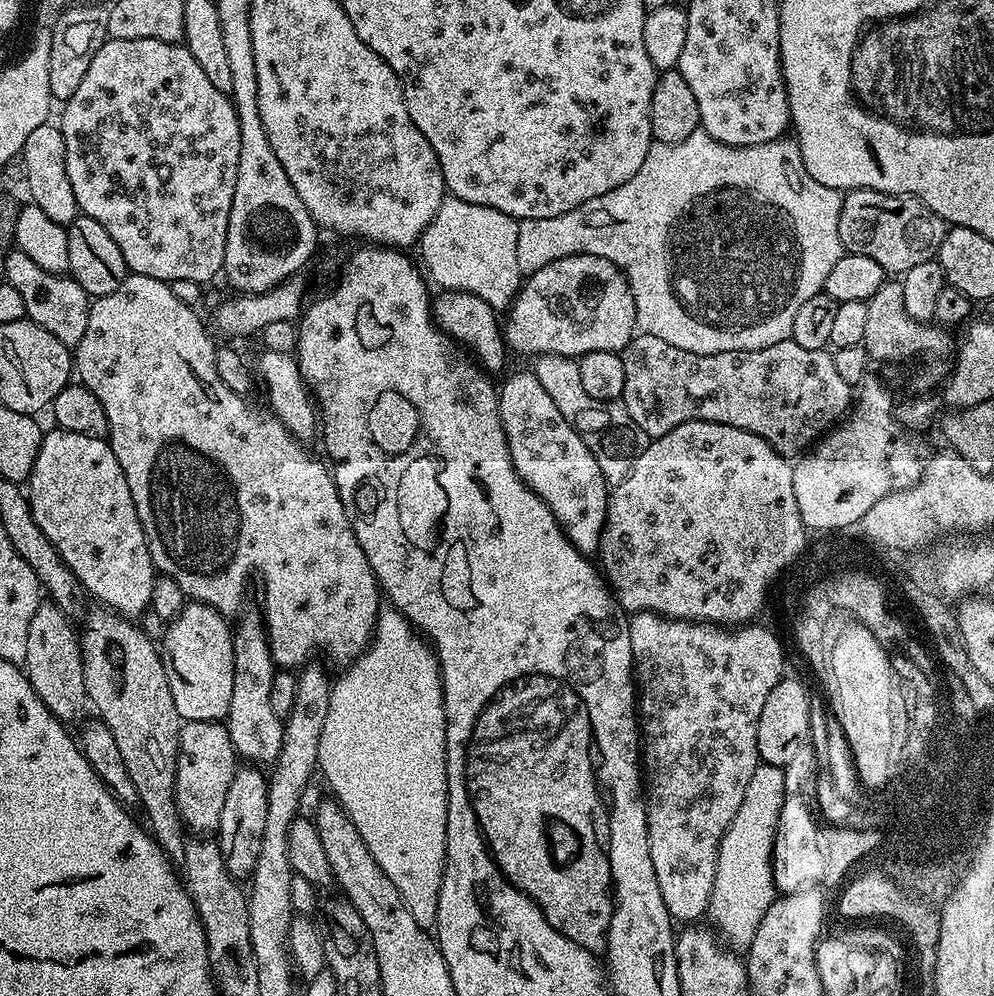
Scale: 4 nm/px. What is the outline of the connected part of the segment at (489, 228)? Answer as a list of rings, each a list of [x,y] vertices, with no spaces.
[[[449,195],[442,202],[442,206],[438,206],[438,214],[434,214],[430,226],[426,226],[426,230],[420,235],[418,251],[420,251],[421,261],[419,260],[419,263],[427,279],[433,285],[437,284],[437,289],[469,292],[482,298],[482,302],[486,302],[491,308],[511,309],[512,302],[516,299],[522,283],[522,274],[518,270],[519,225],[519,220],[502,214],[502,210],[494,210],[490,206],[478,206],[474,202],[466,202],[458,199],[457,196]]]

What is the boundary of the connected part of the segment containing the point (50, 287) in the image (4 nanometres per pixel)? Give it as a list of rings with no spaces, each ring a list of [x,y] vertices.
[[[12,250],[5,258],[4,272],[8,275],[5,276],[7,283],[12,284],[18,294],[22,294],[27,319],[42,326],[42,330],[50,330],[50,334],[54,334],[54,338],[58,338],[58,342],[62,342],[70,350],[75,349],[78,342],[82,342],[82,334],[86,334],[88,325],[90,298],[71,275],[42,270],[42,266],[37,266],[18,250]]]

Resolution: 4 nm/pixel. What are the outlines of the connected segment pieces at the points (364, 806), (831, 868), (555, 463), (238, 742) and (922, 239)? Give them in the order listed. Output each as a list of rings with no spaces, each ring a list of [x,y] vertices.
[[[388,606],[376,617],[372,643],[341,672],[344,673],[337,680],[335,677],[332,684],[316,763],[319,771],[324,771],[336,803],[352,819],[374,862],[398,886],[418,926],[435,929],[438,894],[444,877],[448,809],[446,710],[436,653],[401,612]]]
[[[800,796],[785,797],[782,814],[779,816],[778,830],[775,832],[774,850],[772,851],[772,880],[777,891],[784,894],[801,892],[823,882],[826,886],[841,885],[842,878],[860,859],[875,853],[878,846],[877,833],[861,833],[856,828],[856,848],[838,848],[840,854],[828,856],[828,848],[834,846],[834,838],[830,838],[824,829],[818,826],[807,804]]]
[[[535,371],[516,372],[498,388],[500,417],[516,473],[529,490],[538,496],[554,514],[564,537],[579,552],[592,554],[599,549],[604,519],[608,513],[610,485],[604,481],[594,454],[586,442],[562,418],[550,394],[538,382]]]
[[[259,615],[239,617],[240,625],[235,625],[232,634],[234,646],[234,682],[236,688],[230,690],[230,710],[226,717],[226,727],[230,742],[237,757],[252,766],[275,765],[282,750],[284,721],[270,706],[270,686],[278,671],[272,660],[268,645],[268,634],[264,621]]]
[[[858,188],[844,196],[840,211],[838,234],[845,249],[854,254],[874,258],[888,274],[902,274],[933,259],[942,246],[946,231],[944,220],[930,206],[913,196],[899,196],[889,192],[875,192],[873,188]]]

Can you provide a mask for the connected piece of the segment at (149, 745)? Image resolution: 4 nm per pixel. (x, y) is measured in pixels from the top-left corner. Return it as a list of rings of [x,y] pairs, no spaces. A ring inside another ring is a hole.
[[[96,606],[85,618],[84,632],[82,628],[79,633],[80,654],[84,658],[84,690],[91,707],[92,704],[96,707],[95,715],[110,730],[110,734],[114,734],[114,742],[118,742],[122,762],[126,762],[126,770],[130,770],[130,782],[134,782],[139,807],[144,807],[143,819],[151,836],[168,855],[172,865],[182,866],[186,862],[186,829],[176,814],[176,763],[182,721],[174,706],[174,694],[168,685],[161,653],[136,624],[139,623],[125,622],[103,606]]]

